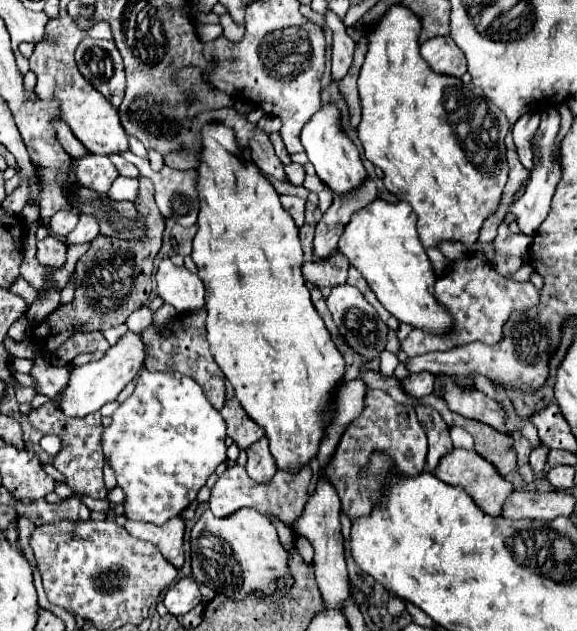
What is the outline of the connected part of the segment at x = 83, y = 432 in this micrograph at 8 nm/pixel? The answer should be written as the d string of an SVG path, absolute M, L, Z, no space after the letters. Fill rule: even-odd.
M49 401L49 403L41 405L41 409L31 411L27 417L35 429L43 431L45 435L59 435L63 439L63 447L53 457L53 465L55 465L55 469L59 469L65 475L67 485L73 487L79 495L89 495L93 499L107 497L107 491L103 485L103 461L105 461L105 457L101 451L101 433L103 433L101 415L91 413L87 417L81 417L81 419L65 417L63 411L59 411L55 407L55 403Z

